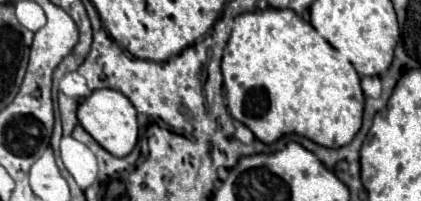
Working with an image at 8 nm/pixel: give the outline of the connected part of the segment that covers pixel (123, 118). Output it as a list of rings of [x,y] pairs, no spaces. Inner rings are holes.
[[[96,89],[90,97],[86,97],[78,105],[78,121],[80,125],[114,157],[126,157],[138,139],[138,123],[136,109],[126,95],[114,89]]]

